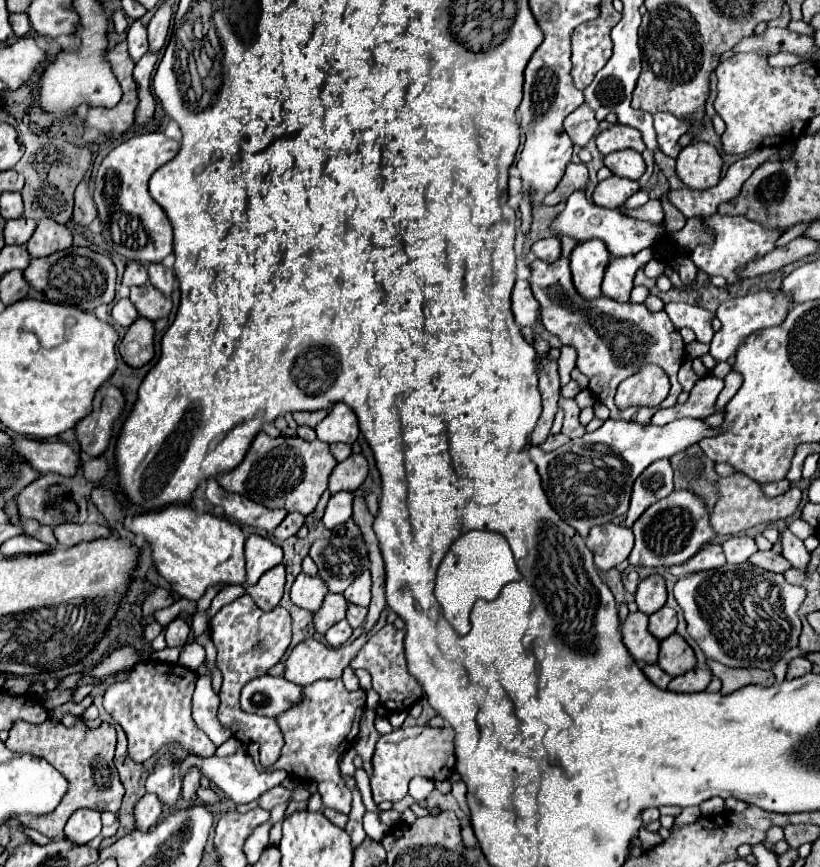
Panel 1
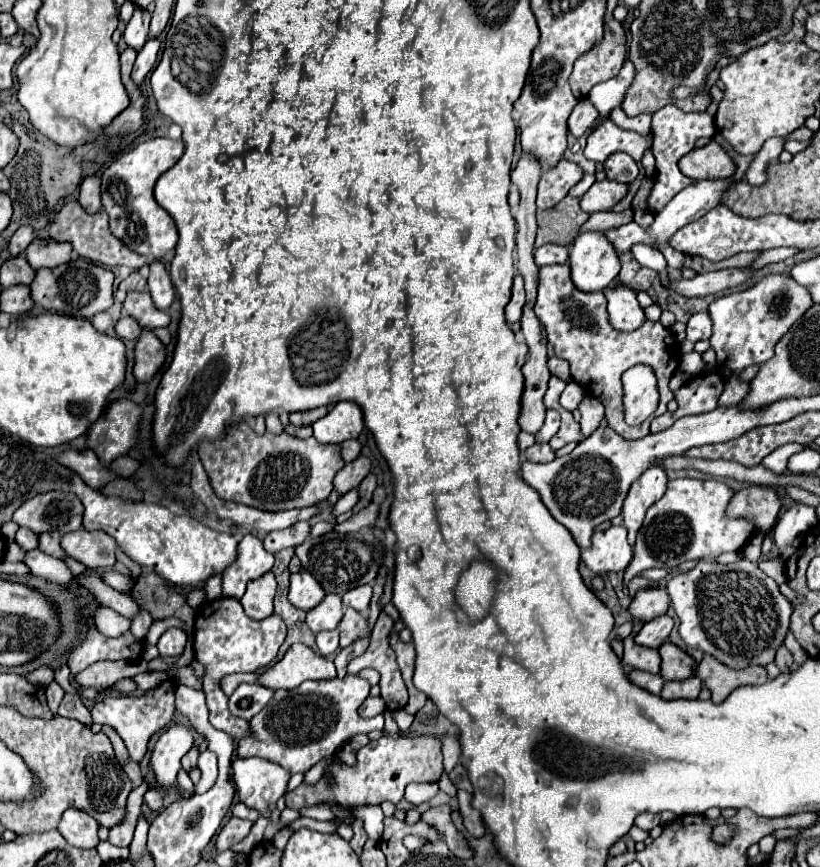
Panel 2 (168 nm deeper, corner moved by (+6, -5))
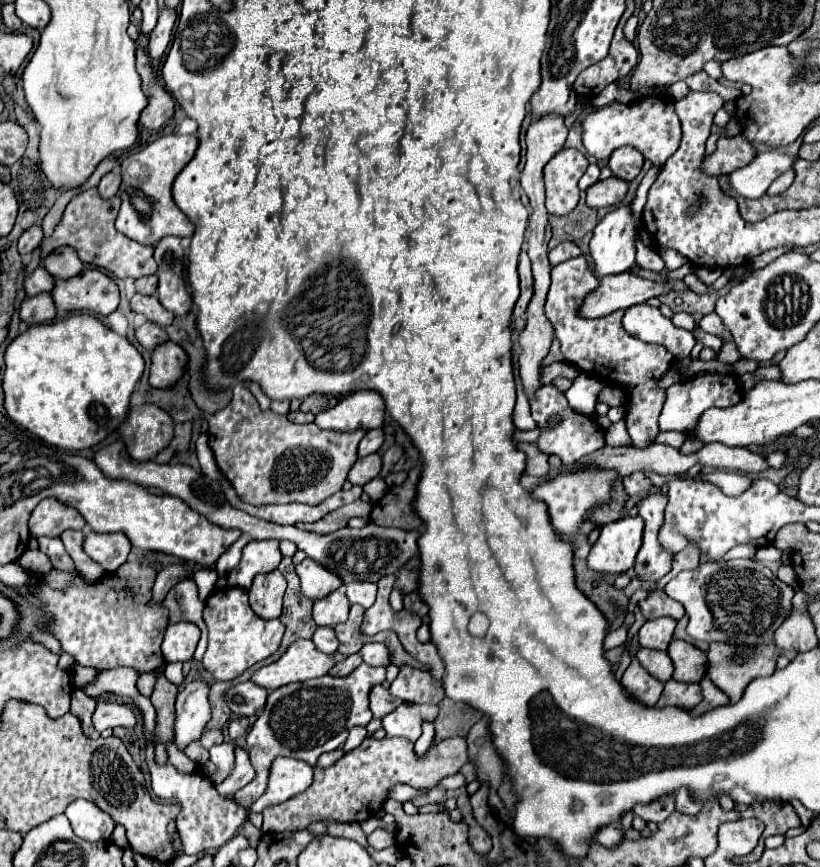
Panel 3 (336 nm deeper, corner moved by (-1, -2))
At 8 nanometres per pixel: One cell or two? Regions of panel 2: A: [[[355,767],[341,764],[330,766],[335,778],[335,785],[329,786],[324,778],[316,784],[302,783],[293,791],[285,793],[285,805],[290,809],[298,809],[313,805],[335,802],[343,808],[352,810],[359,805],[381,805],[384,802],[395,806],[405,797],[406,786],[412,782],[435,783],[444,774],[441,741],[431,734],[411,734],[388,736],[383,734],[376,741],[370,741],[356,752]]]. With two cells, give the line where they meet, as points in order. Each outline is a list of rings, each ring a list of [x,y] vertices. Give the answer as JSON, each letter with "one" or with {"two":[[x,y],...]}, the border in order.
{"A":"one"}

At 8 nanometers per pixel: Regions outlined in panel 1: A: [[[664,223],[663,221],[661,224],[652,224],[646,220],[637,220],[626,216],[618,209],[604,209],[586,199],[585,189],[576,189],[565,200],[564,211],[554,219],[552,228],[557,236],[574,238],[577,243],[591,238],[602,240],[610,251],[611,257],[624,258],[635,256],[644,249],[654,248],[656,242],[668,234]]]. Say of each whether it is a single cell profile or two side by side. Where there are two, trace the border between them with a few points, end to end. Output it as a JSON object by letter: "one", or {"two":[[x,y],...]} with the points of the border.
{"A":"one"}

